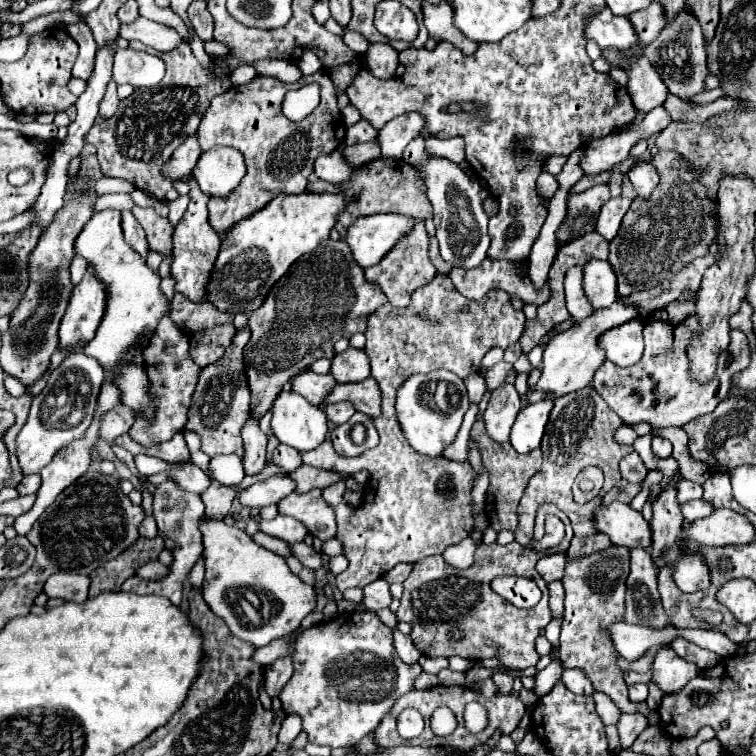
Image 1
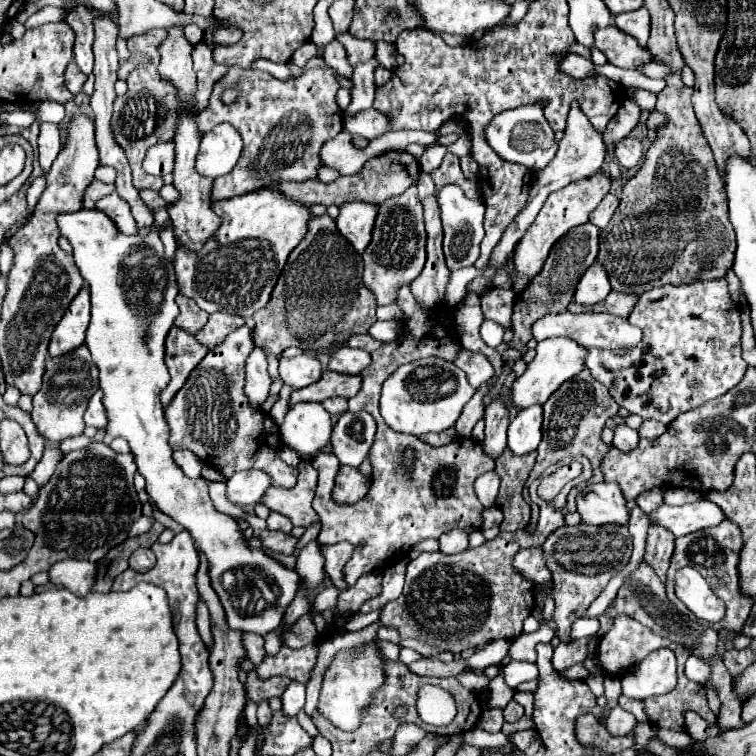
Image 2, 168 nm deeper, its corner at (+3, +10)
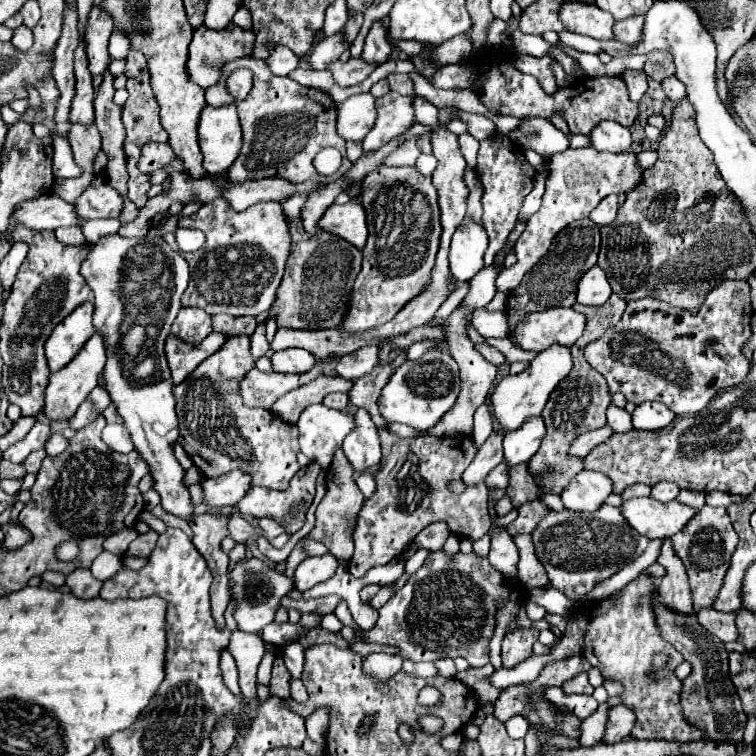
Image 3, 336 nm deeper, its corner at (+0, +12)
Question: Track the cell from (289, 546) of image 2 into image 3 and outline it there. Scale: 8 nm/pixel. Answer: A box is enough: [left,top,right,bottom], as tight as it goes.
[227,514,261,542]

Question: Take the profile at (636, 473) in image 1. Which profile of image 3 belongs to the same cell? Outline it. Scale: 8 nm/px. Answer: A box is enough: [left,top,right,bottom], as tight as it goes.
[607,404,633,432]

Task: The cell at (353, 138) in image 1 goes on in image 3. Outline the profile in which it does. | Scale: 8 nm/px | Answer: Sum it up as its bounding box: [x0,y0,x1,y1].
[361,20,391,64]

